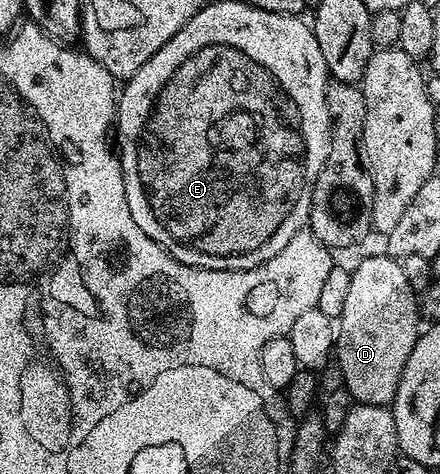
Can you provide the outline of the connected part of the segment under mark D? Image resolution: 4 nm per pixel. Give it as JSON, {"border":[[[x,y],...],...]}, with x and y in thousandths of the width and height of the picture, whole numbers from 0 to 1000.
{"border":[[[834,540],[809,565],[800,563],[795,576],[782,658],[766,673],[766,768],[770,759],[770,785],[780,791],[775,810],[789,821],[800,846],[889,857],[898,850],[898,814],[916,787],[916,768],[930,764],[934,728],[957,707],[957,650],[945,635],[943,641],[934,635],[934,605],[911,578],[907,549],[895,540]]]}

